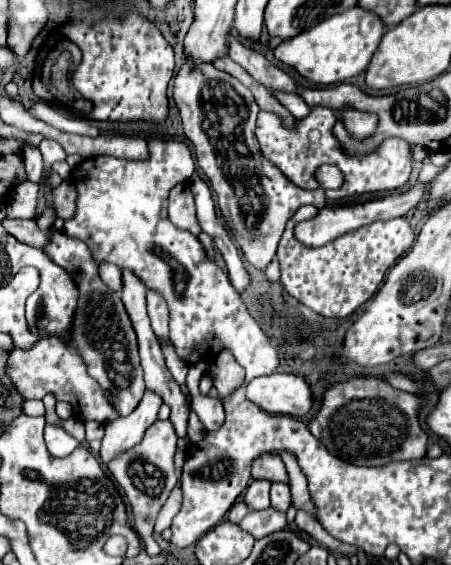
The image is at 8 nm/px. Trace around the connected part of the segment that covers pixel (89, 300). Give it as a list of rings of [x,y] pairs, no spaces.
[[[58,231],[50,237],[50,243],[44,247],[44,251],[54,263],[64,267],[68,273],[76,269],[80,271],[78,277],[74,279],[80,291],[80,301],[74,317],[70,345],[80,351],[80,357],[88,365],[88,373],[102,385],[106,397],[110,397],[114,409],[118,409],[118,415],[120,417],[130,415],[138,407],[138,401],[142,399],[142,393],[146,391],[146,387],[144,387],[140,359],[138,359],[136,335],[120,297],[100,281],[96,263],[92,261],[90,251],[82,241],[72,239],[66,233]]]

